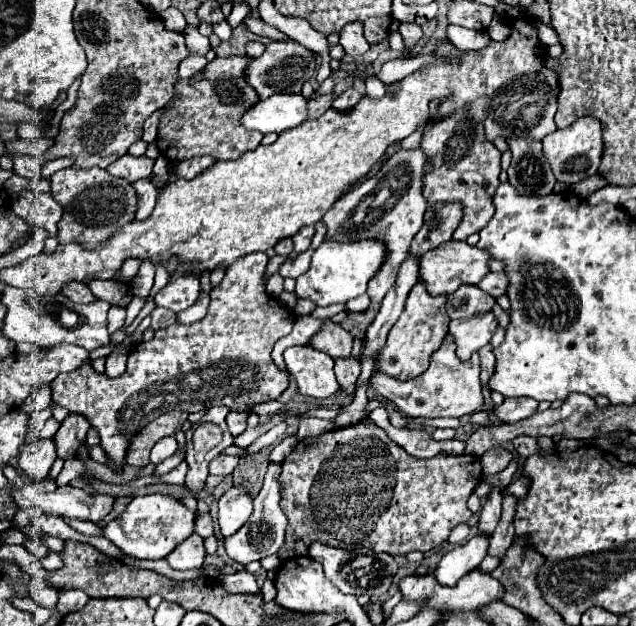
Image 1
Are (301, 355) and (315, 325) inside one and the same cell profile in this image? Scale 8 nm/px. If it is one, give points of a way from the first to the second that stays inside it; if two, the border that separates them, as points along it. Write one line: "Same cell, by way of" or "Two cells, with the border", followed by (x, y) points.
Two cells, with the border (286, 371), (285, 360), (283, 357), (283, 353), (286, 351), (286, 348), (295, 345), (305, 345)

